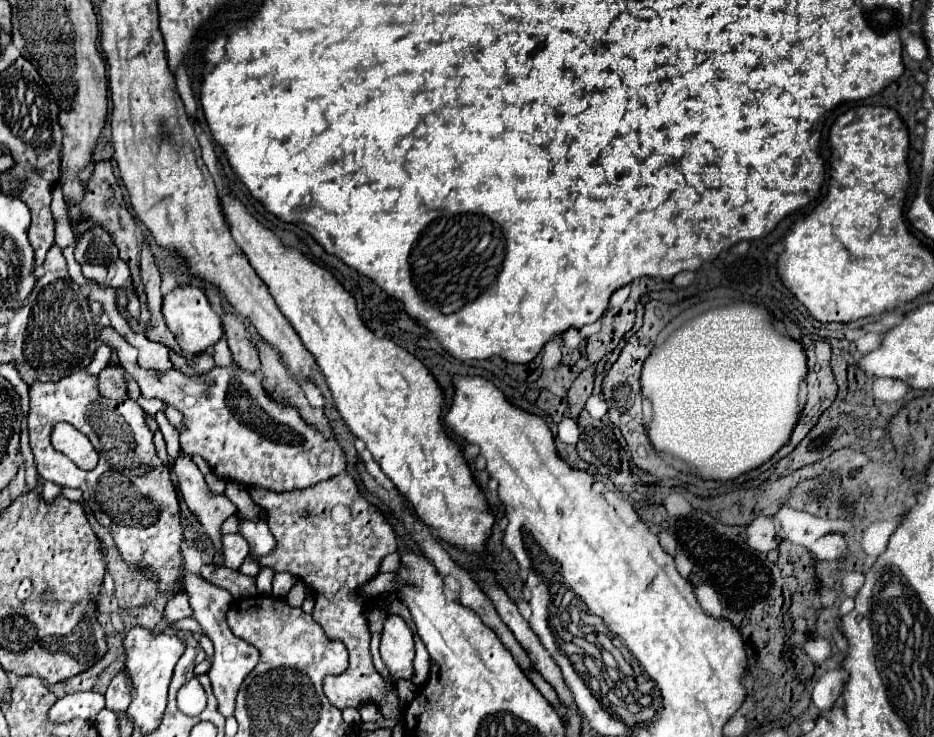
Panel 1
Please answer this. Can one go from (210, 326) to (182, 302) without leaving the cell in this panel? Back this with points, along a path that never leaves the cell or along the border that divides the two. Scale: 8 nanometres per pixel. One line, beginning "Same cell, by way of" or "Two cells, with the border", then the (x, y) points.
Same cell, by way of (210, 325), (200, 309)

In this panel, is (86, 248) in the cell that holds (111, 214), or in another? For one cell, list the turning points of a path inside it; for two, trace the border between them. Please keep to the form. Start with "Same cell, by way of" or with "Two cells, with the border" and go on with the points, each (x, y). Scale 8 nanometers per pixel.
Two cells, with the border (76, 240), (81, 239), (92, 228), (104, 228), (110, 234), (116, 248), (118, 248), (119, 257), (127, 264), (132, 279)

